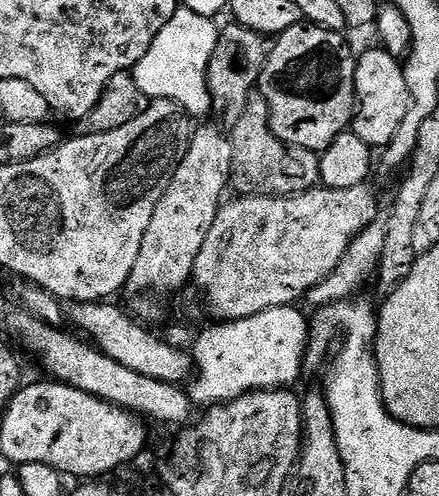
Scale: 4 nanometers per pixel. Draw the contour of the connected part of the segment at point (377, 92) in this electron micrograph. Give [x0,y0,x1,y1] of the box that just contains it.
[352,46,411,150]

